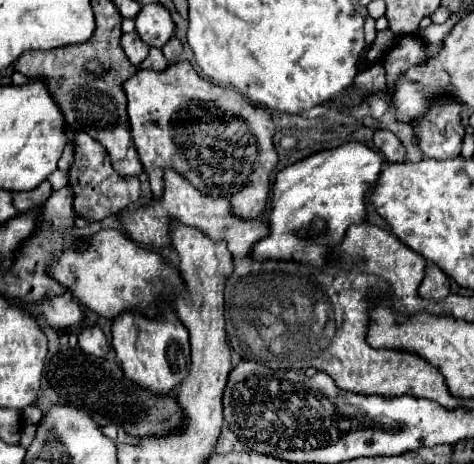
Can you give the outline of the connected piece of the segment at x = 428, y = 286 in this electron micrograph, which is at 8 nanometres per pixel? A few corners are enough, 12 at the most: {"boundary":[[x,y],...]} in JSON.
{"boundary":[[426,267],[418,289],[422,299],[442,301],[450,295],[448,275],[436,267]]}

